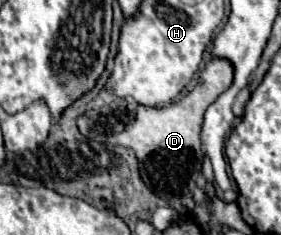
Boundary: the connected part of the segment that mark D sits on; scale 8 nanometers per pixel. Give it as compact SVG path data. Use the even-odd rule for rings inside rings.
M213 58L207 62L207 66L201 70L197 86L183 96L179 102L173 102L163 108L145 108L137 102L129 100L123 106L117 102L111 106L103 106L99 110L89 110L83 116L77 118L79 132L89 138L103 144L113 146L125 146L131 148L137 154L139 170L143 176L143 182L147 182L147 188L153 190L159 198L163 198L171 208L177 212L191 212L195 206L195 182L201 174L201 124L203 114L209 104L215 102L219 94L223 94L233 82L233 68L229 62L221 58Z

